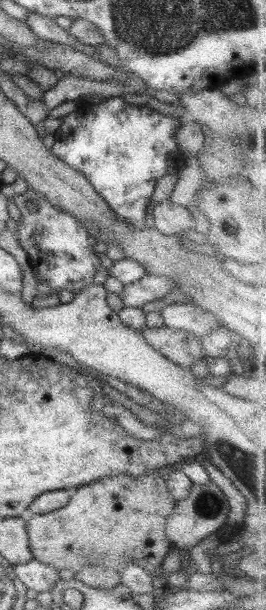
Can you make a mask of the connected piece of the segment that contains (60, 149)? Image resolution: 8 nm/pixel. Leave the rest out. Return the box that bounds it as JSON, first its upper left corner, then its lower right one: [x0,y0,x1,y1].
[51,96,184,224]

